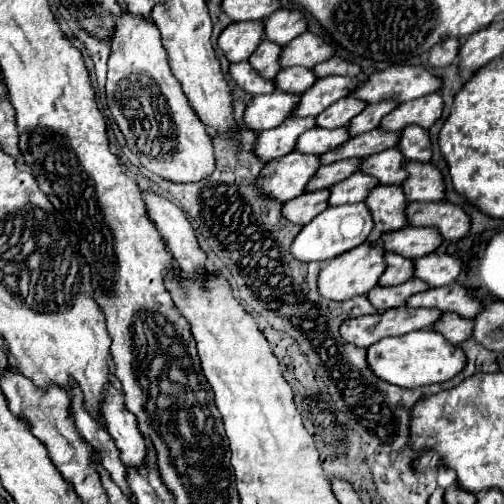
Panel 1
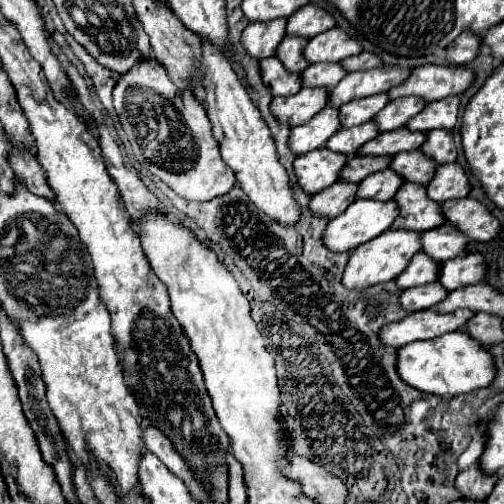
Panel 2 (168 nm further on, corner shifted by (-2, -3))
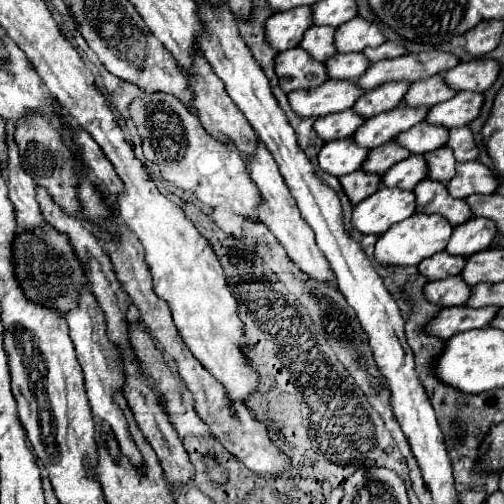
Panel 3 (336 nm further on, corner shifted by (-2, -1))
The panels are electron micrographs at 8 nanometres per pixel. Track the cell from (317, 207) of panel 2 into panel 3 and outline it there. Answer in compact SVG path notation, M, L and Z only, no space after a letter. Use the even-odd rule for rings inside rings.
M355 171L349 175L343 175L341 185L347 193L347 197L351 199L351 203L359 203L363 199L367 199L371 193L375 193L381 185L381 175L373 175L373 173L365 173L365 171Z

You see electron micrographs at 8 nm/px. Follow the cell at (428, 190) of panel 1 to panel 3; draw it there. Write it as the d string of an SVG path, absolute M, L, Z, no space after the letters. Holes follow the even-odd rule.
M471 161L471 163L457 163L457 173L447 183L447 189L453 197L465 199L473 193L491 195L495 193L497 185L499 181L489 167L485 167L479 161Z

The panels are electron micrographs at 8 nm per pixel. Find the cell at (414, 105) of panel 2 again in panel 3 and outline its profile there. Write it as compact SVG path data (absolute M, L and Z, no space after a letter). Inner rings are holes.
M433 75L421 81L415 81L411 85L411 89L407 91L403 103L409 107L419 107L419 105L427 105L433 107L437 103L443 103L447 99L451 99L455 95L455 89L451 89L441 75Z

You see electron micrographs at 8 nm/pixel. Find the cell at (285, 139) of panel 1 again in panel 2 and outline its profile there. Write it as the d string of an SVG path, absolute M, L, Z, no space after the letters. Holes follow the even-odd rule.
M325 107L311 121L307 121L299 127L291 127L291 135L287 139L287 145L295 155L305 155L313 149L323 147L325 141L335 131L339 131L339 109Z

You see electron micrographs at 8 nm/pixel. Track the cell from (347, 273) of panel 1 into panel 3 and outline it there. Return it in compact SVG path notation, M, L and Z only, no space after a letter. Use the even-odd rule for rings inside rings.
M415 213L409 219L393 225L387 233L383 233L375 245L375 257L387 265L419 265L423 259L445 251L447 241L453 233L453 225L443 215L427 215Z

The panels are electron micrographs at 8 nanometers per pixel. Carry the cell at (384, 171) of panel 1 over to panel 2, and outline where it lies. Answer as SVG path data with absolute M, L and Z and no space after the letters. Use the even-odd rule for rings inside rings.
M401 151L399 155L393 155L389 169L399 173L403 181L427 185L435 173L435 167L435 161L427 159L421 151Z

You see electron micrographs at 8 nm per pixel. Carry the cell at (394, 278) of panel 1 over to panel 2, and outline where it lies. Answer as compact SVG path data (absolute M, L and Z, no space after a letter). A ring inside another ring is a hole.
M419 251L411 257L407 269L395 277L395 283L399 283L401 289L409 289L409 287L437 281L437 273L439 273L439 263Z

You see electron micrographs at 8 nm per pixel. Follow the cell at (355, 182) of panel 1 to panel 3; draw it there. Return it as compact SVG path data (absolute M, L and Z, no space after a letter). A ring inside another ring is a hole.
M411 155L407 157L407 161L399 161L399 165L393 165L383 175L383 185L411 191L425 177L427 177L427 161L423 161L423 155Z

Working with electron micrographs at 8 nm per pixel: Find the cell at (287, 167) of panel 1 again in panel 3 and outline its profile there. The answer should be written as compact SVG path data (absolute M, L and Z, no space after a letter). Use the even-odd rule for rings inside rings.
M353 137L329 141L329 143L325 143L325 147L319 153L319 165L327 173L331 173L335 177L343 177L347 173L361 169L363 161L367 159L367 153L369 153L369 149L359 147L353 141Z

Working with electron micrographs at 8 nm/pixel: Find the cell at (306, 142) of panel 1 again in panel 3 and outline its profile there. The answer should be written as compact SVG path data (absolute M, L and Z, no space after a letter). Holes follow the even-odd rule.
M399 105L387 113L381 113L381 115L367 119L365 125L357 129L353 139L357 145L367 147L367 149L379 147L387 141L393 141L393 137L411 129L413 125L425 121L429 109L431 107L417 107L417 119L415 119L415 107Z

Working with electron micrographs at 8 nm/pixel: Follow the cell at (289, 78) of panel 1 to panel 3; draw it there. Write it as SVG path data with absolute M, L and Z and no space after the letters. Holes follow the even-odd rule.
M337 53L325 65L331 79L355 81L367 71L367 65L371 63L367 61L367 57L363 57L363 53Z

